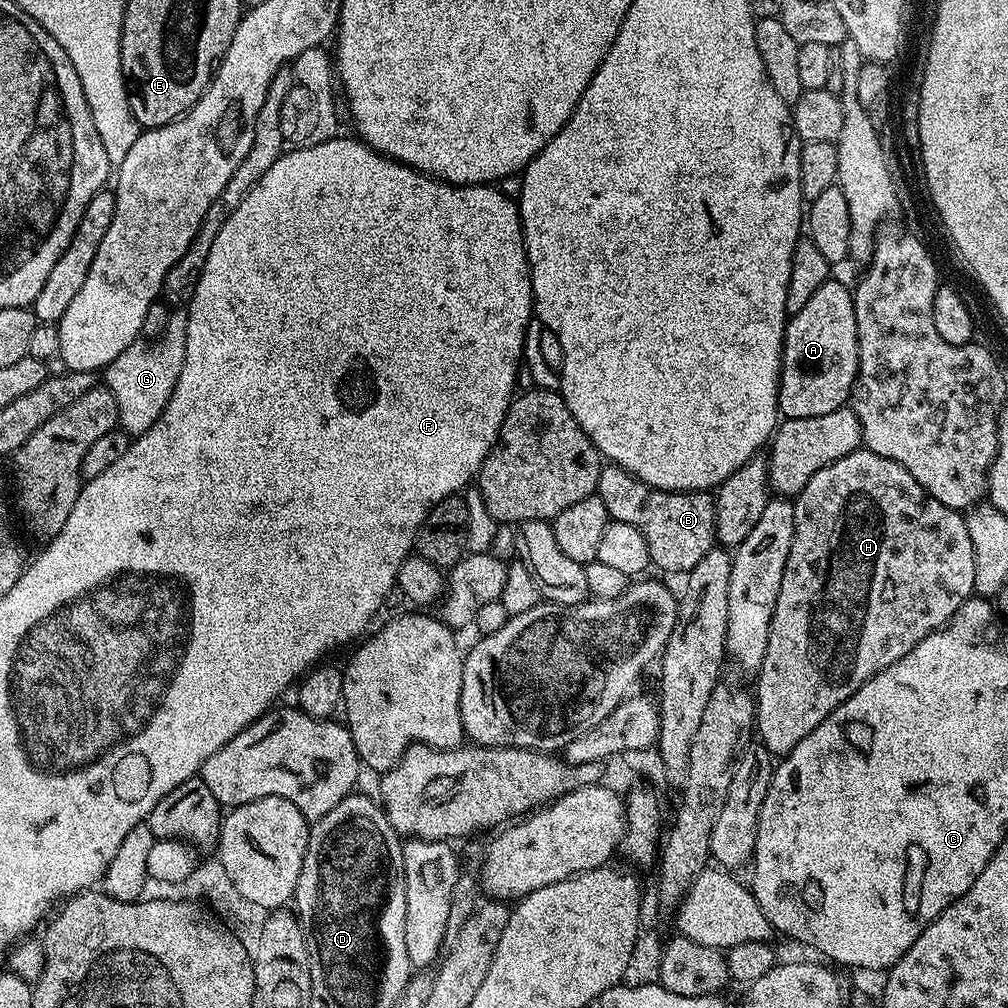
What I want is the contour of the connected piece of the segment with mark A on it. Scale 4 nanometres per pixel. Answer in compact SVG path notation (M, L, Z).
M830 278L814 290L810 302L806 302L806 306L802 306L802 310L798 310L798 314L791 316L785 324L778 390L778 406L784 420L818 418L818 414L830 414L830 410L838 410L849 403L860 361L852 294L853 289L849 285L847 288L842 281Z

